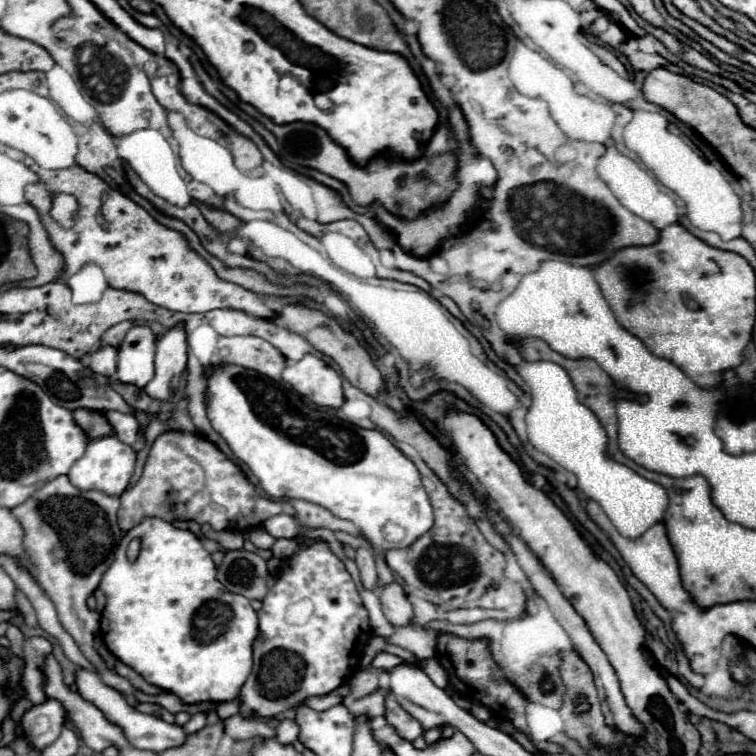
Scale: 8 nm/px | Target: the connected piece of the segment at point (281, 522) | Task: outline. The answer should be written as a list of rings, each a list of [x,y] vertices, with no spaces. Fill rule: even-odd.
[[[275,515],[275,517],[267,519],[267,521],[263,523],[263,527],[265,527],[265,531],[269,531],[275,539],[281,539],[281,537],[293,539],[293,537],[295,537],[295,529],[299,527],[299,523],[297,523],[297,519],[291,517],[291,515]]]

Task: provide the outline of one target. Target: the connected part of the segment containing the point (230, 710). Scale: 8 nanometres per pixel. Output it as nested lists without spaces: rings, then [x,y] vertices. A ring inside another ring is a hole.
[[[233,699],[233,701],[227,701],[227,703],[219,703],[217,705],[217,713],[221,719],[229,719],[233,715],[239,713],[239,699]]]

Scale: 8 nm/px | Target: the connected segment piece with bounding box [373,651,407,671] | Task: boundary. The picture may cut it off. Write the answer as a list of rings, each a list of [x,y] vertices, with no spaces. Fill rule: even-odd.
[[[379,653],[375,659],[373,659],[373,667],[377,667],[377,669],[385,669],[385,671],[391,671],[393,667],[397,667],[399,663],[407,663],[405,659],[401,659],[401,657],[395,657],[395,655],[391,655],[391,653]]]

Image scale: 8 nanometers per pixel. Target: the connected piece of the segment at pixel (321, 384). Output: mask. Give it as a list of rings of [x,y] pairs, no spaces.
[[[305,355],[295,365],[285,367],[283,379],[309,401],[325,407],[341,407],[345,397],[339,373],[315,355]]]

